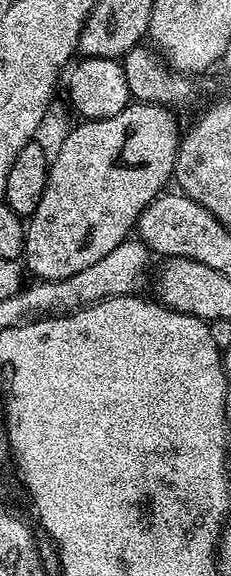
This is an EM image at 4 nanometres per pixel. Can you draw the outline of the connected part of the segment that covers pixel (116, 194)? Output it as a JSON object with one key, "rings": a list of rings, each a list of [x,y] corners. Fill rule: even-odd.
{"rings":[[[130,102],[111,118],[82,119],[78,128],[70,127],[59,154],[49,163],[43,198],[39,198],[39,206],[27,220],[23,264],[28,275],[30,272],[37,280],[71,278],[71,274],[87,270],[99,258],[107,258],[134,231],[141,211],[166,191],[165,183],[173,180],[179,143],[173,112],[172,107],[163,104]]]}

